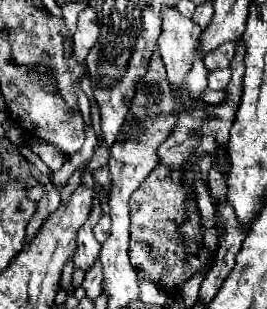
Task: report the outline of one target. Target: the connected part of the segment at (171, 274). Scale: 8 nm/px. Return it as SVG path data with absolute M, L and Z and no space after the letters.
M169 171L169 177L153 177L153 173L147 177L147 183L141 183L141 187L131 195L131 247L129 257L133 267L139 275L149 277L153 283L157 283L163 291L175 291L181 287L183 281L187 281L209 263L211 253L203 249L201 255L194 255L185 261L185 245L179 235L179 225L183 223L183 197L185 189L181 185L181 171Z

